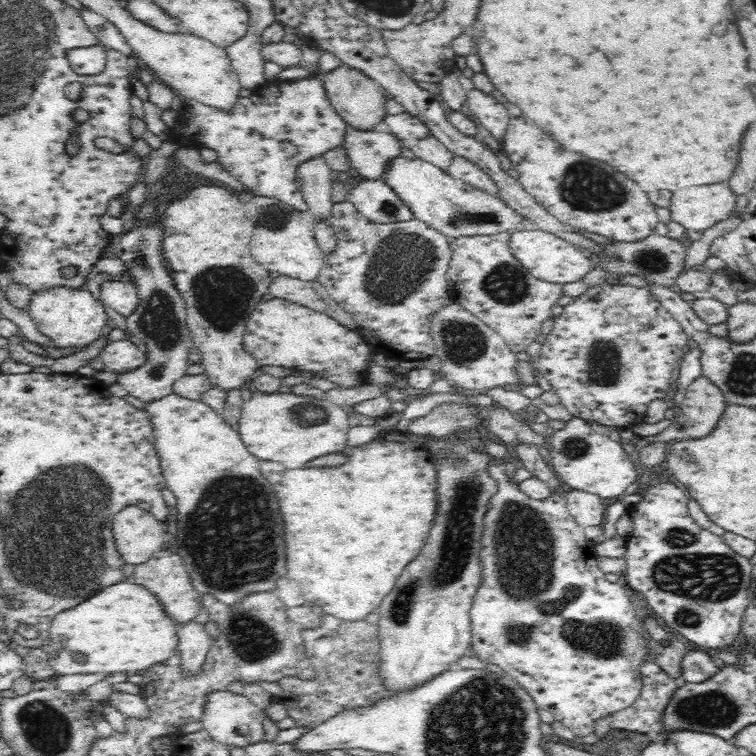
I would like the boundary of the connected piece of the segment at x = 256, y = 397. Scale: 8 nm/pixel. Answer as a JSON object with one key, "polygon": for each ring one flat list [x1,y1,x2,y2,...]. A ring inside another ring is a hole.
{"polygon":[[256,392,244,403,236,430,245,448,258,460,280,462,286,468,304,468,306,462,318,456,342,452,346,448,351,429,348,423,350,413,348,409,326,400,294,397,288,393]]}

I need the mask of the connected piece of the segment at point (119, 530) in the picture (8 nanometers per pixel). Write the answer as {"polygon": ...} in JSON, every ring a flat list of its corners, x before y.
{"polygon":[[132,504,124,506,113,520,116,547,125,563,139,565,162,551,164,530,150,511]]}

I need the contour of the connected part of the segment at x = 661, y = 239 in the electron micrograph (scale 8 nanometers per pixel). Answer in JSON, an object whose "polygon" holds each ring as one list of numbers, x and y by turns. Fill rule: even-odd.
{"polygon":[[656,234,649,236,642,242,638,243,615,243,615,245,608,245,609,250,613,254,617,254,621,261,601,261,597,258,592,258,596,266,602,267,611,274,623,273,623,275,636,275,644,277,648,281,654,283,664,284,665,287,670,288,675,284,675,279,680,272,685,270,685,256,687,247,684,246,678,239,673,239,668,236,658,236]]}

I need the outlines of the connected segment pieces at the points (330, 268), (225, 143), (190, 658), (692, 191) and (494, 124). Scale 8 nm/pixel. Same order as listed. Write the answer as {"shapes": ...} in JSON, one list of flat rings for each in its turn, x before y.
{"shapes":[[[348,200,334,204,327,220,334,229,337,244,330,255,324,256,317,281,324,284,333,301,356,321,358,332,367,344,390,359,426,360,436,355,431,324,434,316,453,303,448,288,451,250,447,236,414,218,404,222,372,222]],[[310,76,296,81,276,80,265,84,249,97,239,97,231,113,222,113,192,98,182,99,184,112,178,113,179,121,174,127,167,128,166,141,172,140,178,146,187,148,210,148,218,154,215,162,230,176,242,182,254,195,274,197,300,212,309,210,296,182,295,167,310,156,340,147,344,140,344,126,347,125,330,104,322,86,322,78]],[[192,619,181,624,176,628,176,636,183,667,191,672,198,670,213,642,204,629,204,623]],[[728,185,724,186,704,186,704,188,684,188,676,190,670,200,670,218,672,222,680,224,685,230,694,230,694,232,704,232,711,229,718,223,728,220,728,217,734,212,736,206,736,195,728,191]],[[476,88,466,92,466,99,472,118,478,122,477,126,490,133,492,138,502,140,510,120,504,104]]]}

